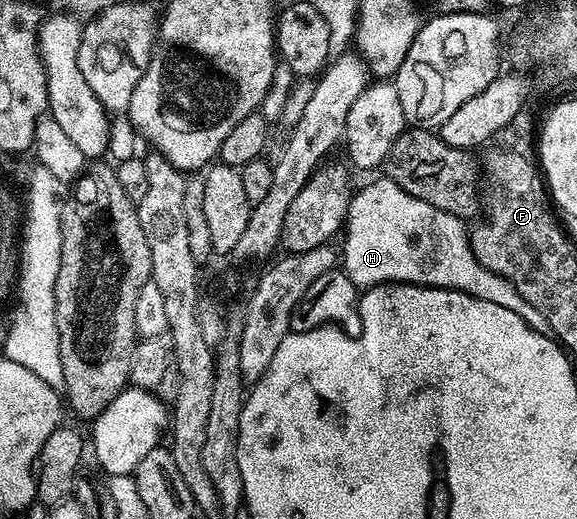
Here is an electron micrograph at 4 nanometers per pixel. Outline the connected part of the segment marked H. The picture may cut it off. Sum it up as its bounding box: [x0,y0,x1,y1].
[343,179,549,333]

